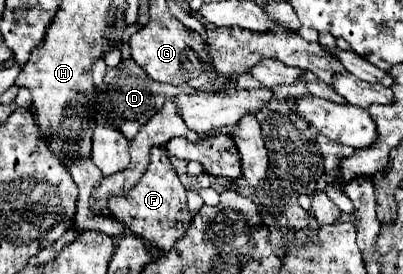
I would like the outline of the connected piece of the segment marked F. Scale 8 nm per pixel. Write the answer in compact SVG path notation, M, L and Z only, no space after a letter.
M160 147L150 149L150 163L140 181L122 197L112 195L108 199L108 209L112 217L124 221L128 229L140 235L148 245L158 245L158 249L172 249L192 221L192 213L186 205L186 189L180 183L168 155Z

